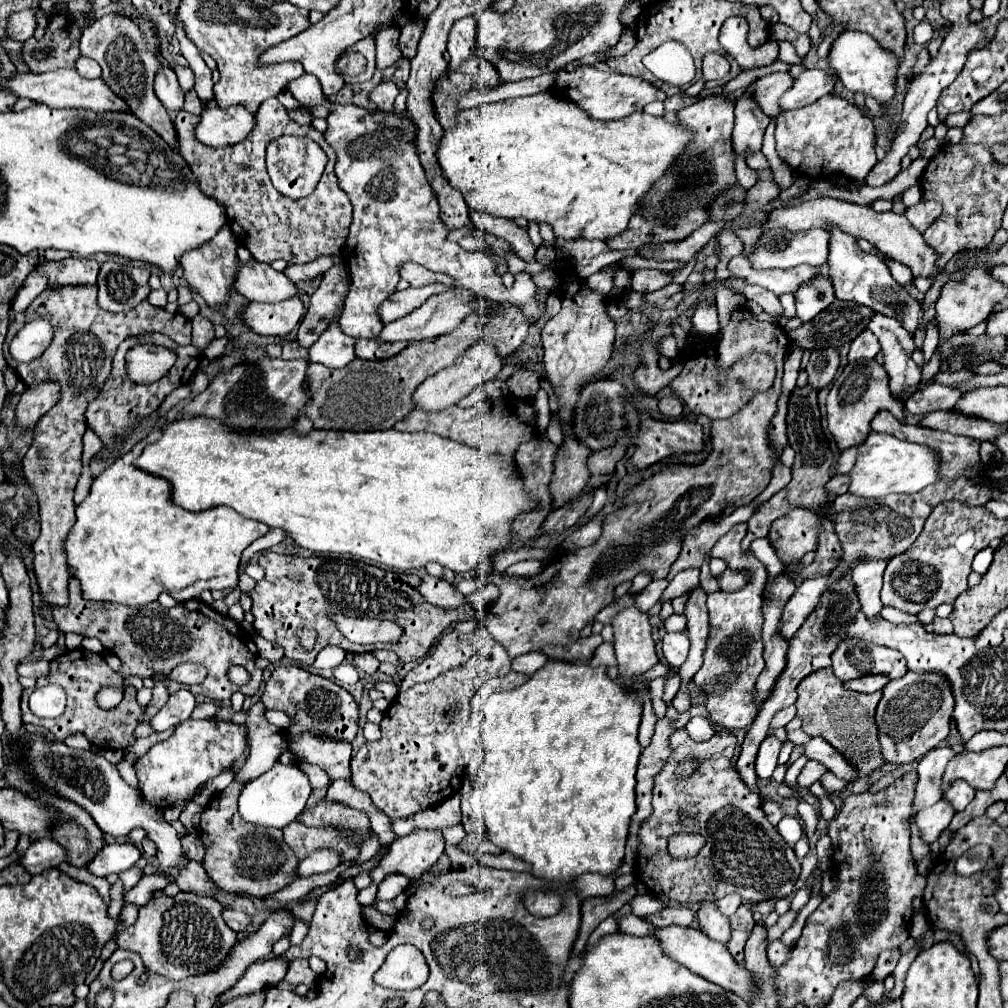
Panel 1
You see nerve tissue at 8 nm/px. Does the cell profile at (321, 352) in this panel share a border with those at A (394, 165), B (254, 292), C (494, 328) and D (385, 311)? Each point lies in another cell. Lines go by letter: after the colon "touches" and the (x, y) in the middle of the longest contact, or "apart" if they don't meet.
A: touches (342, 329)
B: apart
C: touches (331, 367)
D: apart

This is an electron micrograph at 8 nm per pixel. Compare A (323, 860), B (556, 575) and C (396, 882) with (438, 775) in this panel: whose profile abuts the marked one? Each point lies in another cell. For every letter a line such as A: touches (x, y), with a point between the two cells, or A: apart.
A: apart
B: touches (503, 646)
C: apart

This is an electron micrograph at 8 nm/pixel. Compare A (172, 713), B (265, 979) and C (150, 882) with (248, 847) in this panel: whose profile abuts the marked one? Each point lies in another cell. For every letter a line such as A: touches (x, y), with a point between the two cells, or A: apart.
A: apart
B: apart
C: apart

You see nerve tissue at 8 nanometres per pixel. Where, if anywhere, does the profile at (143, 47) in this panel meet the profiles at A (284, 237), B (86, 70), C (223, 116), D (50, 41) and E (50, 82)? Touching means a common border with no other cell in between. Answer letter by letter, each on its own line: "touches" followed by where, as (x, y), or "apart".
A: touches (175, 132)
B: touches (94, 61)
C: apart
D: touches (79, 43)
E: touches (115, 93)

